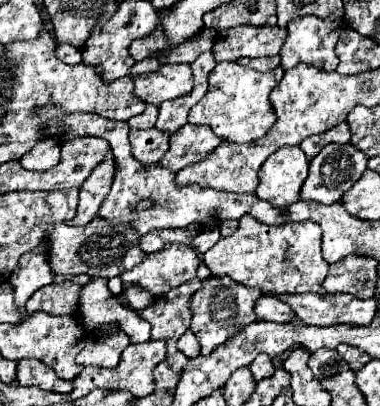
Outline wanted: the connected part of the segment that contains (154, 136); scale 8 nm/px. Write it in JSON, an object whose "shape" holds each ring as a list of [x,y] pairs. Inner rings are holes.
{"shape":[[[157,128],[131,130],[129,140],[131,140],[133,156],[139,162],[145,162],[145,166],[157,164],[169,150],[169,136],[171,136],[169,132],[163,132]]]}

